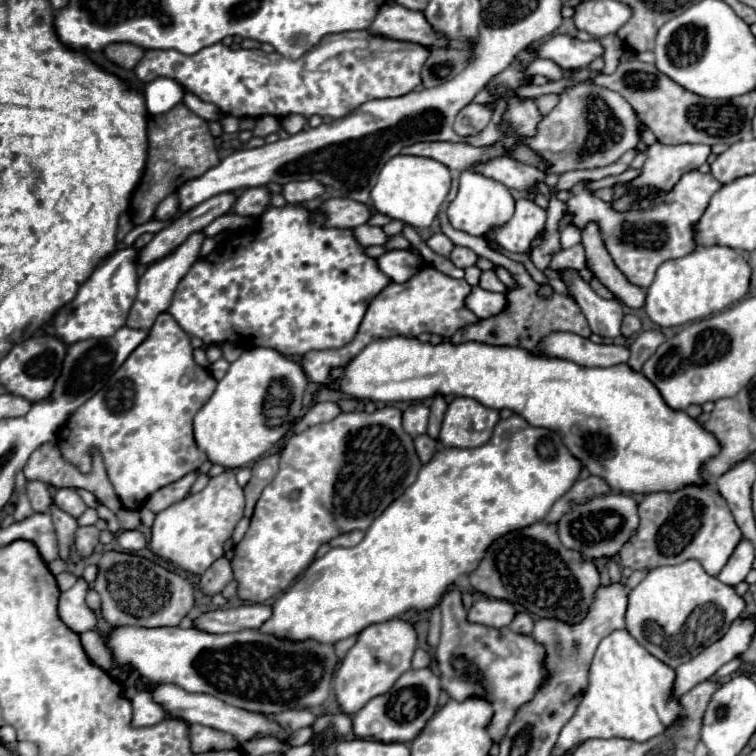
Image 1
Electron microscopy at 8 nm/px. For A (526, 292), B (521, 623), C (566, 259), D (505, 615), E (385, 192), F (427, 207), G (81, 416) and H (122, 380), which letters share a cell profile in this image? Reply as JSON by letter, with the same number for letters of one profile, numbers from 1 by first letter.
{"A":1,"B":2,"C":3,"D":4,"E":5,"F":5,"G":6,"H":6}

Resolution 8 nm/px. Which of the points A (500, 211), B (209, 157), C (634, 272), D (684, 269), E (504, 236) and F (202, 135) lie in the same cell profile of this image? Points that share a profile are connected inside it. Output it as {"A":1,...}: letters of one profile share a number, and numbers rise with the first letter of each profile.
{"A":1,"B":2,"C":3,"D":4,"E":5,"F":2}

